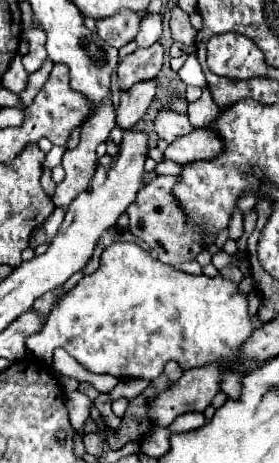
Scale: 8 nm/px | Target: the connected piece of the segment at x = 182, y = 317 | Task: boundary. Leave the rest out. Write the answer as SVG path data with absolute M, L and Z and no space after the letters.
M115 242L101 254L101 264L93 274L83 276L63 300L59 300L43 330L27 338L27 350L39 360L50 363L55 348L67 350L81 366L95 374L111 374L117 378L143 378L153 382L163 374L167 360L177 360L183 370L197 368L209 362L221 362L227 370L221 376L220 389L227 398L239 398L243 376L257 366L250 362L237 362L237 350L253 332L247 314L247 298L239 294L237 284L223 276L209 278L205 274L193 276L169 264L151 258L149 252L129 242Z

